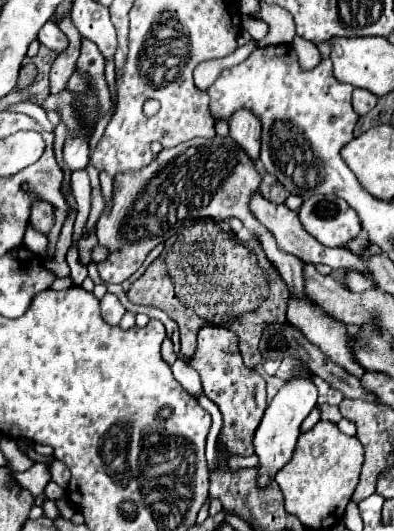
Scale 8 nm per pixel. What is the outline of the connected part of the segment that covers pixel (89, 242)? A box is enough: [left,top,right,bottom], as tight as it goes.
[79,236,97,266]

